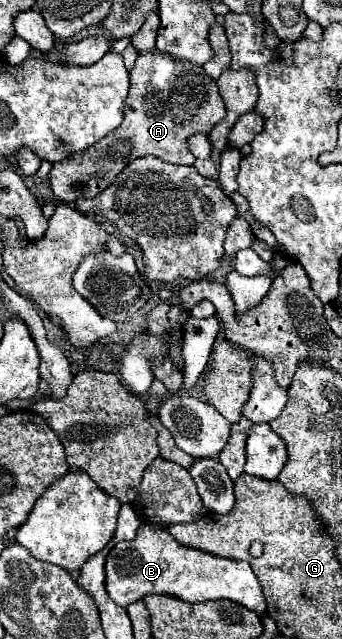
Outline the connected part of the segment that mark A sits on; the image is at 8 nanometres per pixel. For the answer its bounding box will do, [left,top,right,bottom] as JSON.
[50,53,226,203]

